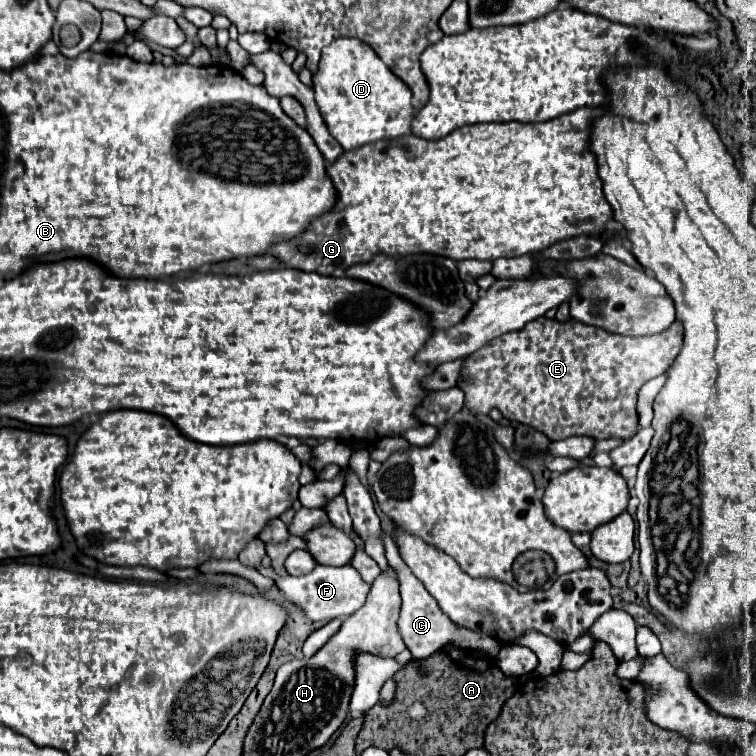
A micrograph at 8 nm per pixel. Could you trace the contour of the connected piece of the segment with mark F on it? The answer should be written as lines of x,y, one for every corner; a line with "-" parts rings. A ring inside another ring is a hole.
259,566
257,568
263,576
269,576
277,582
279,590
283,592
285,600
293,602
295,606
299,606
305,616
309,620
323,620
323,622
329,622
333,618
347,618
351,616
353,612
357,612
363,604
365,604
365,598
367,598
367,592
369,592
369,584
363,582
361,574
353,568
353,566
339,566
339,568
333,568
333,566
317,566
309,576
299,576
299,578
293,578
293,576
287,576
287,578
279,578
273,568
263,568

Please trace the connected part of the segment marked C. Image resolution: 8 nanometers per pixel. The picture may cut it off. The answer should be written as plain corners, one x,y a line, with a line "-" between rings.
382,531
382,536
388,564
397,570
400,585
402,605
397,630
401,632
401,638
405,640
405,646
413,654
413,658
427,658
427,656
431,656
433,652
437,652
439,648
443,648
449,642
459,644
461,648
467,648
467,650
483,650
483,652
487,652
487,654
491,654
495,658
495,654
501,650
501,644
497,640
493,640
491,636
471,632
471,630
465,630
465,628
459,628
457,624
453,624
449,620
449,616
445,616
439,610
435,598
425,590
423,583
414,576
410,568
404,563
392,539
384,531

